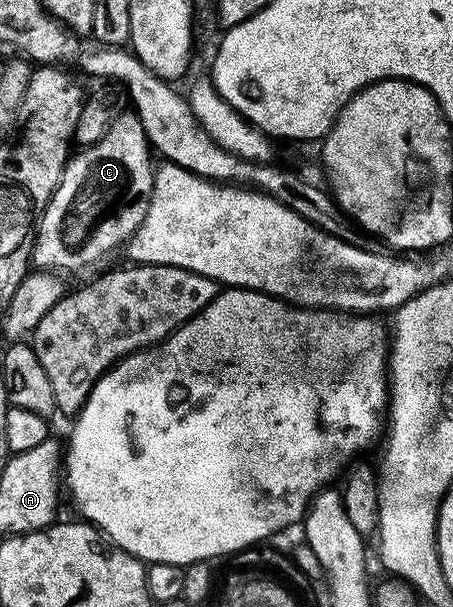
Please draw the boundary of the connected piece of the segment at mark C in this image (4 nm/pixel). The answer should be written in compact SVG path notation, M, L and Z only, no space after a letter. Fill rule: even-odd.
M133 110L122 111L111 130L94 144L82 147L81 153L74 155L65 166L65 173L37 222L37 234L33 242L32 267L46 272L81 272L92 266L96 260L109 256L117 247L128 245L129 240L139 230L149 205L149 195L153 192L155 175L154 153L143 122Z

